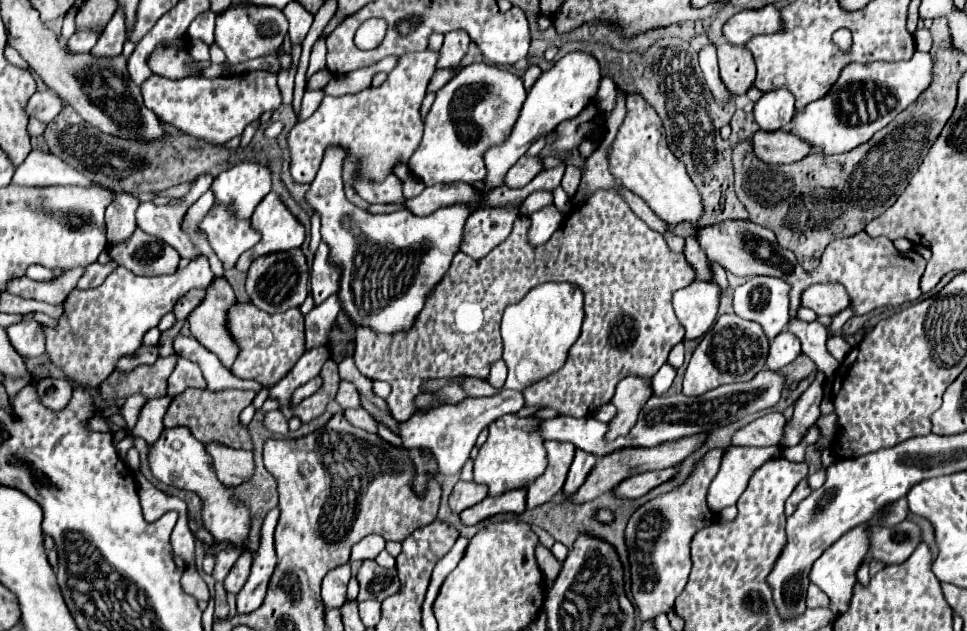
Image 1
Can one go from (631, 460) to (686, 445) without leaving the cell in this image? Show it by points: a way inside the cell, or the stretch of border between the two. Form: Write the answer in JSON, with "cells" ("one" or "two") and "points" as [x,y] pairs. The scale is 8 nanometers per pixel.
{"cells":"one","points":[[658,458]]}

